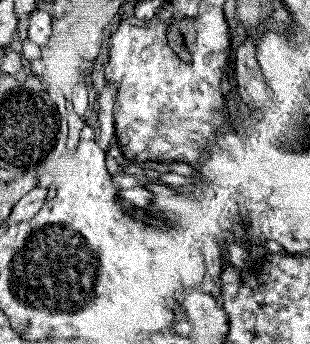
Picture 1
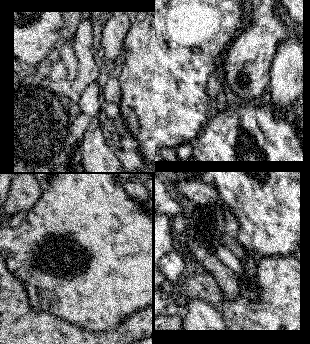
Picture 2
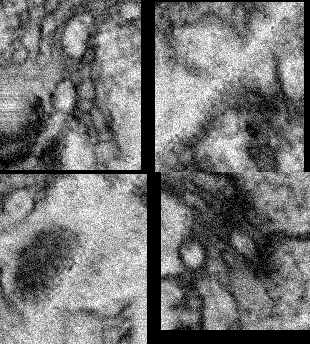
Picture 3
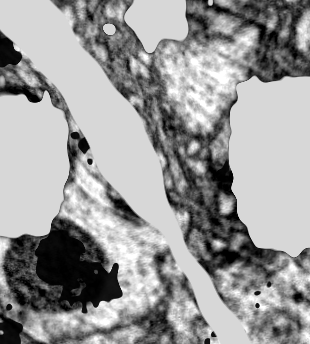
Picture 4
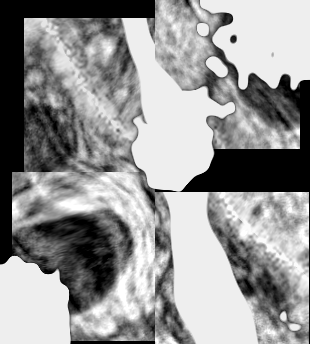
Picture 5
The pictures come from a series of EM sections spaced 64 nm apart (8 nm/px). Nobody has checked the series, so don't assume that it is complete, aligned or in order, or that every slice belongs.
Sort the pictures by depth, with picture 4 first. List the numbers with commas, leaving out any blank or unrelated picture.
4, 5, 1, 3, 2

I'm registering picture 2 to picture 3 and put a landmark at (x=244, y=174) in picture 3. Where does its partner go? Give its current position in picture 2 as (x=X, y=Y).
(x=225, y=183)

